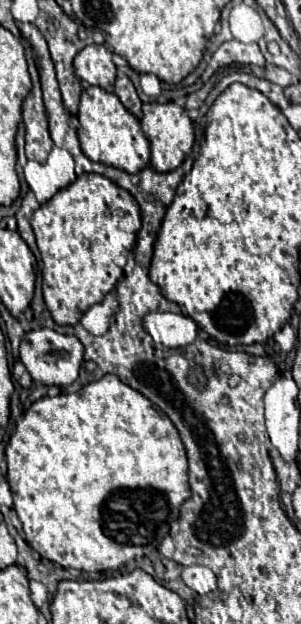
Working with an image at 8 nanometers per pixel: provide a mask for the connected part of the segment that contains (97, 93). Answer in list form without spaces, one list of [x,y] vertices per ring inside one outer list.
[[[86,87],[80,99],[78,121],[80,147],[90,161],[104,163],[126,173],[138,173],[150,165],[150,143],[140,129],[140,121],[122,107],[114,93],[106,93],[100,87]]]

